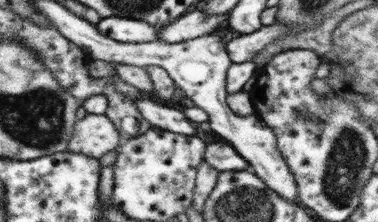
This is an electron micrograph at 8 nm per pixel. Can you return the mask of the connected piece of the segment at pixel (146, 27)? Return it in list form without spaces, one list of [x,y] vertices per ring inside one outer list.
[[[101,18],[96,27],[102,35],[120,43],[150,43],[157,40],[157,27],[139,19]]]

